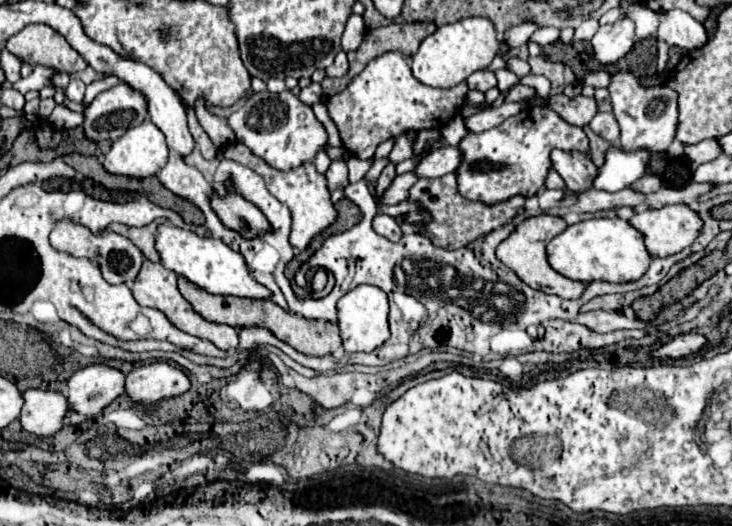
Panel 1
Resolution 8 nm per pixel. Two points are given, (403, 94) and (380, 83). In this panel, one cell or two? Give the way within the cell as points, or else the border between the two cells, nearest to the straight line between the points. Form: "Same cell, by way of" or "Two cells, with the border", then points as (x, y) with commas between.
Same cell, by way of (391, 86)

